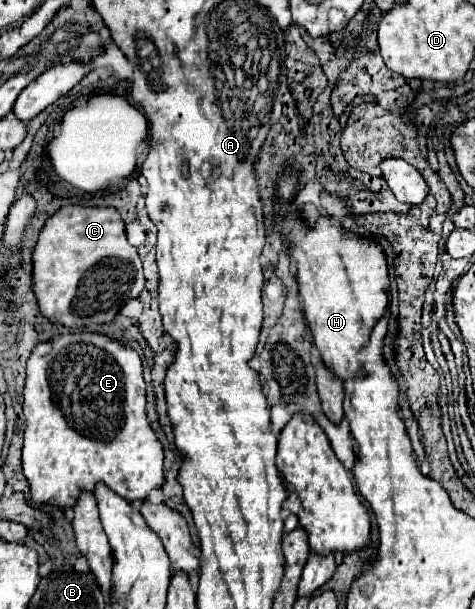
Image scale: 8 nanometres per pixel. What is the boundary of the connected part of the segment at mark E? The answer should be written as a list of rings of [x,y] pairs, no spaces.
[[[72,332],[72,334],[56,334],[50,342],[42,342],[38,344],[30,358],[28,358],[28,366],[26,366],[26,386],[24,386],[24,404],[22,404],[22,412],[24,412],[24,420],[26,420],[26,428],[24,428],[24,448],[22,448],[22,468],[24,468],[24,476],[30,482],[30,498],[34,502],[50,502],[56,506],[72,506],[78,498],[80,490],[94,490],[96,482],[104,482],[110,490],[114,490],[116,494],[120,494],[122,498],[134,502],[134,500],[144,500],[152,488],[162,484],[164,472],[162,472],[162,462],[164,462],[164,452],[162,452],[162,444],[158,442],[158,438],[154,436],[148,420],[146,420],[146,384],[142,378],[142,362],[140,356],[134,348],[128,348],[124,344],[120,344],[114,338],[108,338],[104,334],[96,334],[96,332]]]

